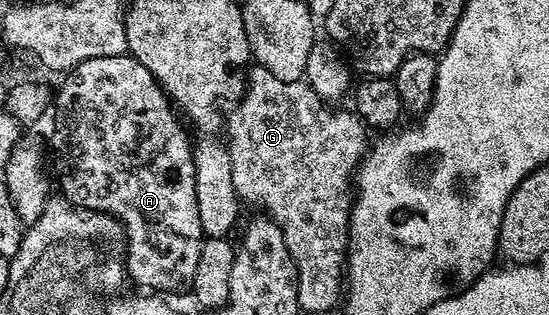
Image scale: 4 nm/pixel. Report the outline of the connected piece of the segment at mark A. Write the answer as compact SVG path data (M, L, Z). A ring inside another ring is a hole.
M130 53L121 56L97 56L97 60L85 60L77 64L66 75L63 87L57 90L57 110L59 106L59 127L55 130L55 150L59 153L59 186L62 197L68 198L75 206L85 210L96 210L102 214L111 214L123 226L127 239L125 255L125 270L135 282L140 282L143 288L159 288L163 278L171 274L171 270L187 270L193 272L197 268L197 256L201 256L204 233L201 228L201 216L197 216L197 188L195 187L195 151L193 138L187 135L188 127L179 123L180 115L167 96L167 91L136 58Z

